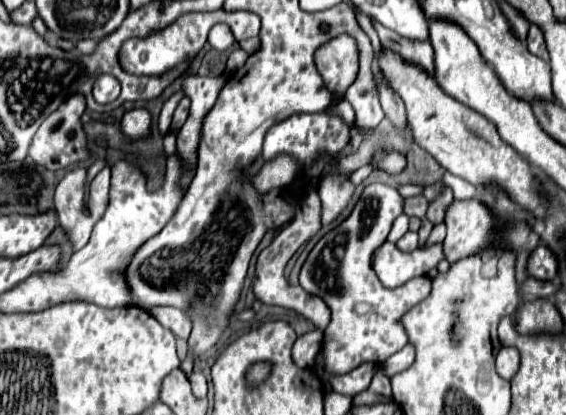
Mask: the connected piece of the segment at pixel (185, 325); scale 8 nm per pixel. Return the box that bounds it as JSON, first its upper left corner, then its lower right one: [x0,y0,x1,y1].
[152,307,192,337]

